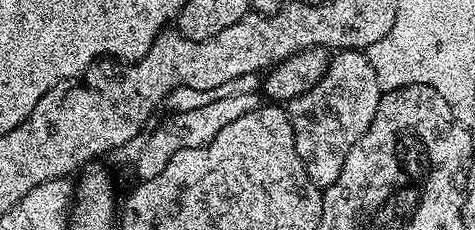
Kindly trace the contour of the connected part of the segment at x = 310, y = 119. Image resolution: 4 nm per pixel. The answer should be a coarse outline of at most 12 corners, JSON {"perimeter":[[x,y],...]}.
{"perimeter":[[368,53],[330,57],[289,101],[313,185],[339,180],[382,93]]}

